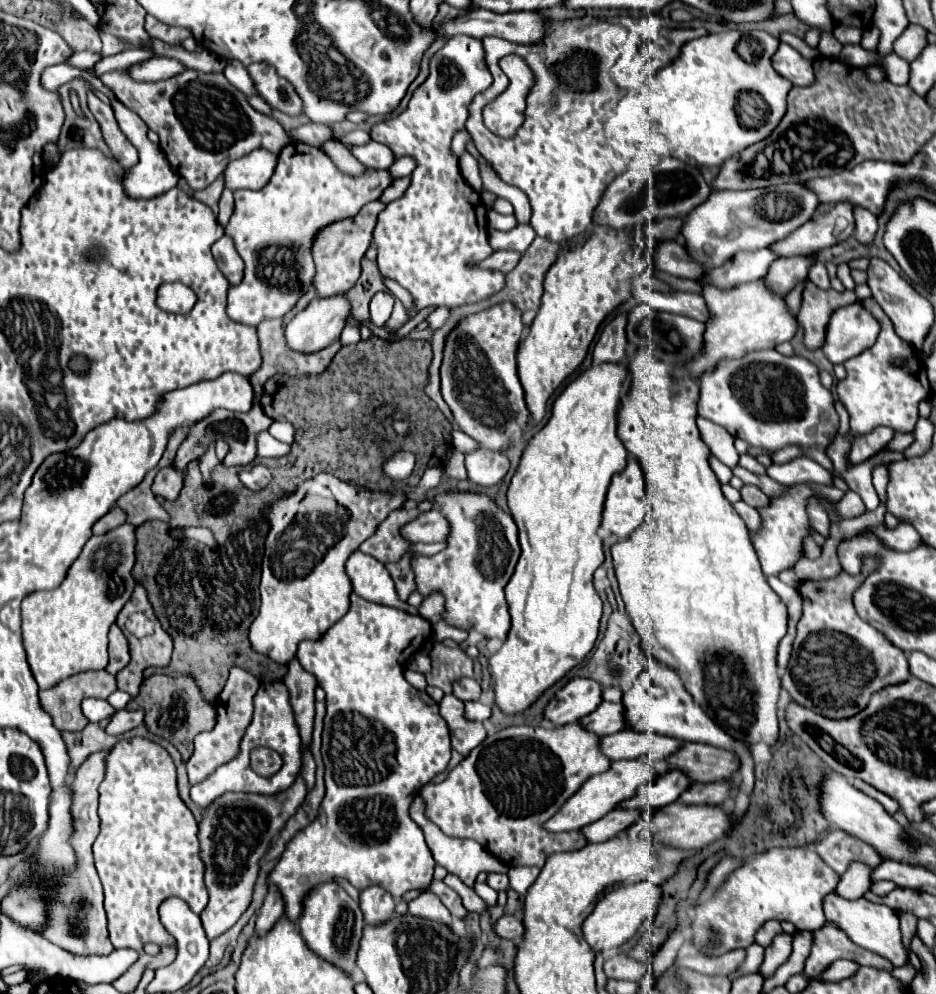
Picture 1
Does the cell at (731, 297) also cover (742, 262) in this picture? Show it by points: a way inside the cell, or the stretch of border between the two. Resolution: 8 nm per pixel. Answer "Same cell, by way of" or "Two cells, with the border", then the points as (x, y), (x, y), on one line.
Two cells, with the border (703, 287), (710, 283), (713, 284), (713, 287), (735, 288), (739, 287), (740, 284), (752, 283), (754, 280), (765, 278)

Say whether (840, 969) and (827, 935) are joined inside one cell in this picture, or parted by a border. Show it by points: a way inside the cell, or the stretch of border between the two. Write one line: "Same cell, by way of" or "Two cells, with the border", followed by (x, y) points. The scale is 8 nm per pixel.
Two cells, with the border (809, 979), (819, 976), (836, 960), (852, 959), (860, 966)

